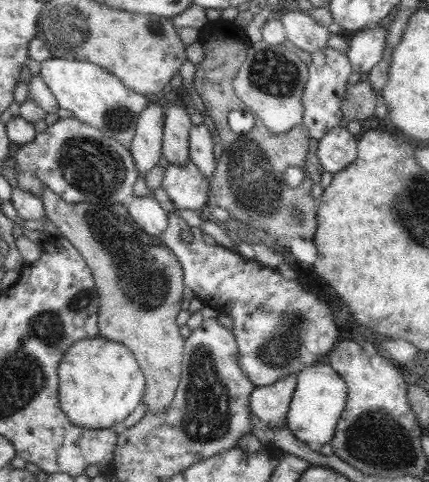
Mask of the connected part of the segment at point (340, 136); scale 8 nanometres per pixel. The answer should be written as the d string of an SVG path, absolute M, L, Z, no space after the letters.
M335 127L319 139L317 158L326 172L337 174L358 156L357 139L345 127Z

